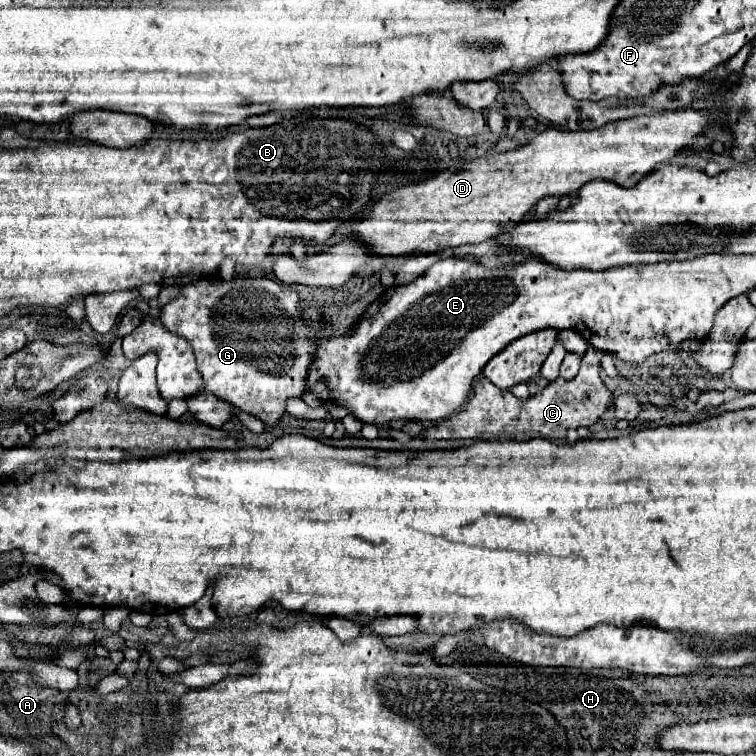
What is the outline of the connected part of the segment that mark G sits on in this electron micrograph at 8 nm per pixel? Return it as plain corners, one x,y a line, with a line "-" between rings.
234,278
232,282
226,282
226,280
198,280
198,282
192,282
192,284
186,284
180,294
166,304
166,308
162,310
160,314
160,320
164,322
164,326
170,330
170,332
176,332
180,336
184,336
186,340
192,342
194,350
196,350
196,362
198,362
198,370
204,378
204,388
216,396
220,396
222,400
234,404
236,408
240,408
242,412
246,414
252,414
256,418
260,418
264,424
268,426
274,426
276,422
280,422
288,412
286,412
286,400
290,398
300,398
304,388
306,388
306,370
310,368
310,362
314,358
314,346
312,342
316,340
314,332
308,328
308,324
302,320
302,306
300,306
300,296
298,292
294,292
290,286
286,284
280,284
280,282
274,282
274,280
268,280
268,278

